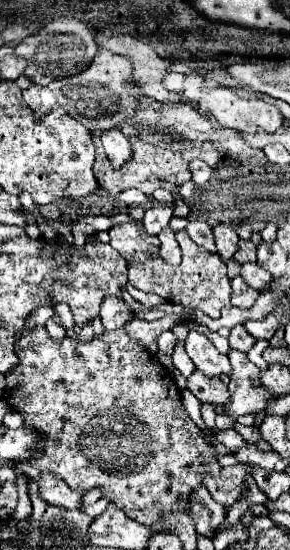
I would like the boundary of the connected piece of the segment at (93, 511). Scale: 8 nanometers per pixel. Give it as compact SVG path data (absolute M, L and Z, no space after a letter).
M101 497L94 504L83 505L81 510L87 513L87 515L89 515L92 519L95 519L104 511L108 503L109 503L108 499L105 499L105 497Z

